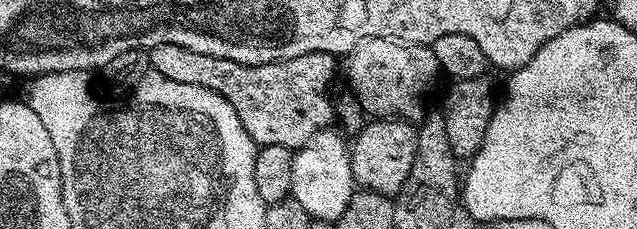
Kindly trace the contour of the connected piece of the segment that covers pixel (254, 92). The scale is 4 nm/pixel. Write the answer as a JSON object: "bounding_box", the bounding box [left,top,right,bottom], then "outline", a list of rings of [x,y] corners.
{"bounding_box":[149,43,335,149],"outline":[[[162,43],[150,48],[149,67],[170,81],[207,87],[217,92],[237,113],[245,133],[257,145],[281,145],[298,149],[310,141],[318,131],[330,128],[335,119],[335,107],[327,96],[327,86],[334,73],[334,62],[323,52],[298,55],[292,59],[278,59],[272,63],[242,67],[228,59],[214,59],[181,45]]]}

